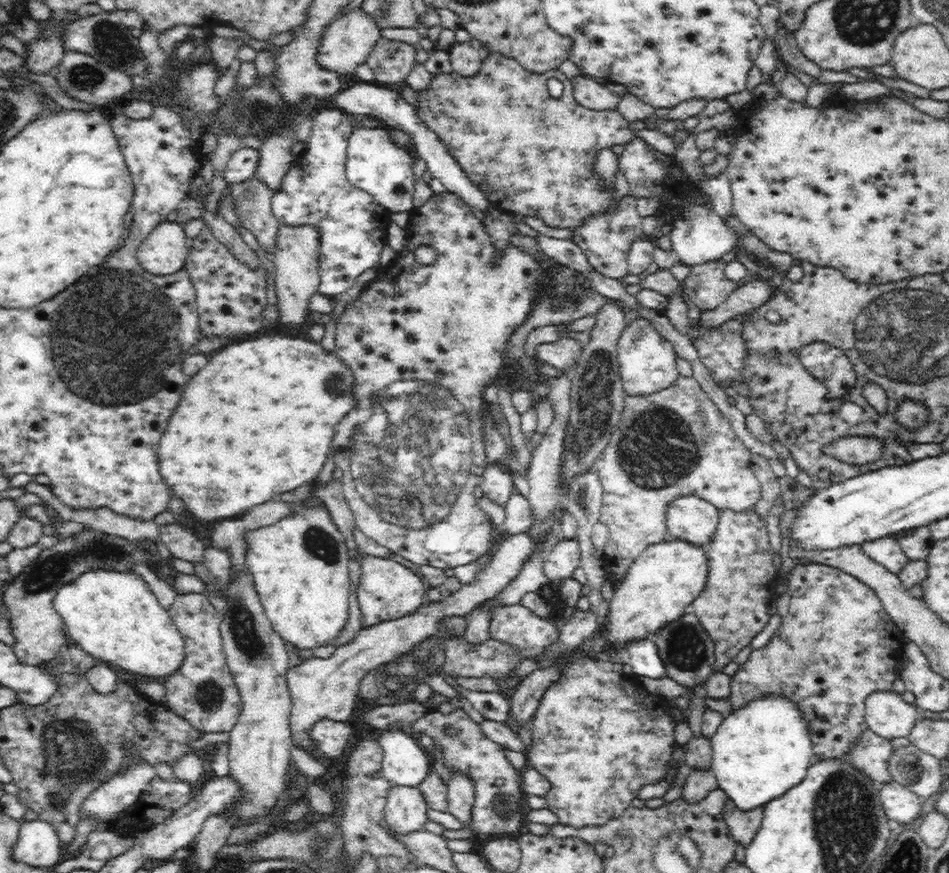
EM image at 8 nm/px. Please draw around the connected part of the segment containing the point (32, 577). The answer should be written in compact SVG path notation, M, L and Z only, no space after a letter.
M88 527L42 550L36 560L13 577L13 582L2 594L4 609L9 614L9 631L16 657L22 663L40 666L59 656L70 644L64 631L64 621L53 607L53 600L60 585L66 584L80 573L95 568L132 572L136 564L144 564L156 571L159 558L153 550L144 549L136 542Z

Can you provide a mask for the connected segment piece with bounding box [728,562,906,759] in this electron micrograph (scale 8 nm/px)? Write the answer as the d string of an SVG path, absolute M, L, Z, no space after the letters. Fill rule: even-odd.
M797 565L788 576L790 604L788 614L770 642L752 651L746 662L732 675L729 708L736 709L754 697L784 692L798 701L808 719L814 754L840 758L851 741L858 740L868 728L865 722L865 698L873 691L890 691L898 678L906 636L900 632L874 589L851 574L828 565Z

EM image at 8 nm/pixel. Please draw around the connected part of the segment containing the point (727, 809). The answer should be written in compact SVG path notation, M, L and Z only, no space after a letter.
M727 798L724 802L723 819L727 824L730 838L748 848L748 844L752 842L758 828L760 828L764 810L765 806L756 806L752 810L741 810L732 798Z

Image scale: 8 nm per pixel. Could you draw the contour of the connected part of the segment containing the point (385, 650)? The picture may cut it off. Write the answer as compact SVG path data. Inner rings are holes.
M558 507L553 512L551 528L541 535L534 535L528 530L503 536L492 550L492 558L484 570L476 573L471 584L462 585L450 596L439 602L432 601L430 604L424 602L412 614L363 627L349 643L337 647L330 657L314 657L289 668L285 677L291 698L289 727L294 746L303 749L312 757L320 756L320 749L312 739L312 728L317 722L324 719L351 722L355 701L360 695L358 684L371 669L392 662L398 656L407 654L416 644L437 635L440 632L440 624L446 618L466 616L484 602L498 596L522 572L532 554L541 552L544 556L550 555L554 546L564 539L560 535L559 528L560 520L562 516L566 516L566 512L566 507Z

